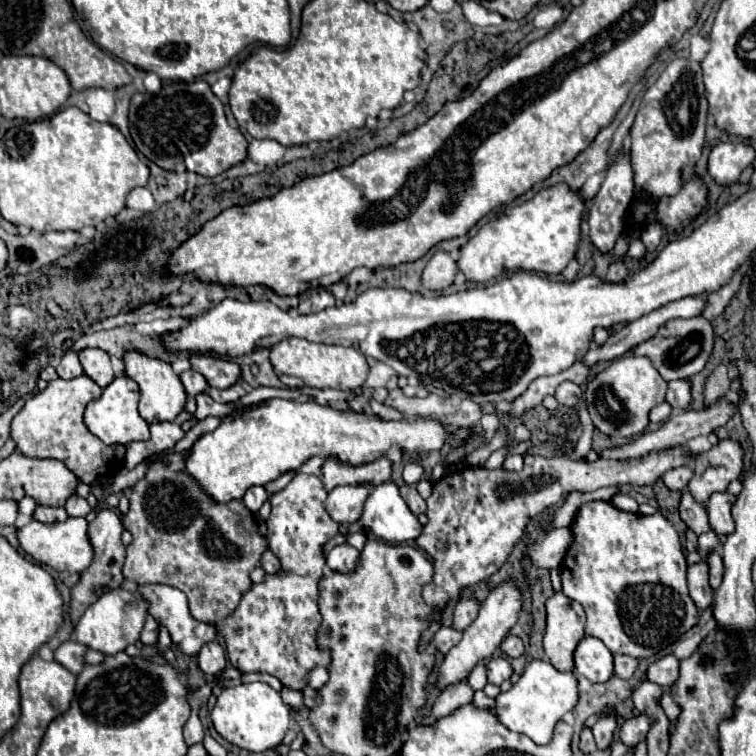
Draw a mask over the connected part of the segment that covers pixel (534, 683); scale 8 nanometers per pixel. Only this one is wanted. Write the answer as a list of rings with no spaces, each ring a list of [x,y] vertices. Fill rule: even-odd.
[[[533,659],[525,667],[525,673],[521,675],[521,679],[509,691],[501,693],[495,701],[497,701],[495,713],[507,729],[527,735],[537,745],[547,745],[551,741],[555,723],[567,711],[573,711],[573,707],[579,701],[577,677],[573,671],[559,671],[543,659]]]

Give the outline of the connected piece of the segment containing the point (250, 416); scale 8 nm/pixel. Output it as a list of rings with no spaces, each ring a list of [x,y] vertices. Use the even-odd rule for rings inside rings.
[[[267,399],[251,407],[241,407],[233,415],[225,417],[211,433],[211,445],[209,433],[197,439],[187,457],[185,471],[191,473],[199,485],[215,497],[215,501],[227,503],[231,499],[241,499],[253,485],[267,485],[279,475],[299,469],[313,455],[333,455],[339,457],[339,461],[361,465],[385,455],[393,445],[417,455],[419,449],[441,449],[445,439],[457,447],[469,435],[469,429],[459,429],[455,435],[447,435],[437,419],[417,419],[413,423],[381,421],[367,413],[339,411],[315,401],[297,403],[291,399]]]

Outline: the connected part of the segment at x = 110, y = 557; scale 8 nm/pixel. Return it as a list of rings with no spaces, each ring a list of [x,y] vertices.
[[[113,509],[99,511],[97,517],[89,523],[89,539],[95,549],[95,561],[91,563],[91,567],[87,571],[81,573],[81,581],[71,589],[71,617],[73,617],[73,621],[77,621],[85,613],[85,609],[97,601],[97,595],[95,595],[97,587],[107,585],[107,587],[117,589],[123,585],[123,573],[121,573],[121,567],[125,561],[125,547],[121,543],[123,529],[125,527],[121,523],[119,513]]]

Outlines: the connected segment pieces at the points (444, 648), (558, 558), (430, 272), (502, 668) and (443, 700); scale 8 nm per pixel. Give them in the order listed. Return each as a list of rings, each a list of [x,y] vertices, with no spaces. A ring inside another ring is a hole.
[[[441,627],[437,633],[435,633],[435,645],[441,653],[447,653],[451,647],[455,647],[461,639],[461,633],[457,629],[451,629],[451,627]]]
[[[571,527],[551,529],[545,533],[541,543],[535,543],[529,549],[529,557],[537,567],[545,567],[545,569],[559,567],[563,557],[567,555],[567,549],[571,547],[571,541],[573,541]]]
[[[435,251],[423,271],[423,285],[431,291],[447,289],[459,273],[457,261],[447,251]]]
[[[499,657],[499,659],[491,659],[487,663],[487,677],[489,677],[489,683],[493,685],[501,685],[505,679],[511,679],[513,675],[513,667],[507,659]]]
[[[467,679],[455,683],[455,685],[449,685],[435,701],[433,709],[431,709],[431,715],[423,719],[423,725],[431,725],[431,721],[435,721],[435,717],[445,717],[447,713],[451,713],[451,709],[457,709],[459,705],[467,705],[473,701],[473,689],[471,685],[467,683]]]

